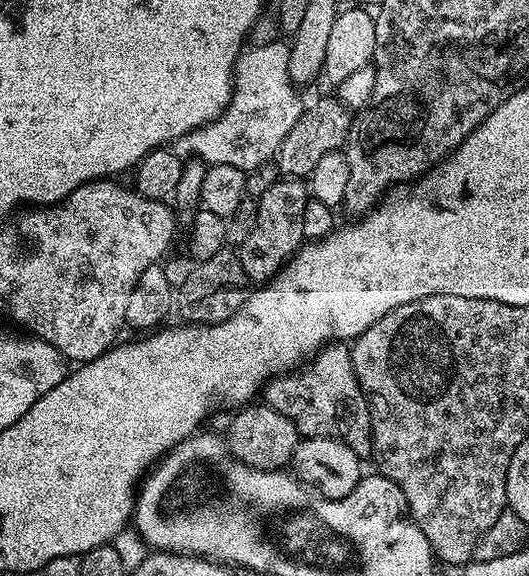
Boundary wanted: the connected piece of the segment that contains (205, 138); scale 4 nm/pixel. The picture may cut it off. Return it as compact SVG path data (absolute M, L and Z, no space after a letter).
M264 42L261 46L251 46L236 59L234 89L224 113L207 126L191 130L171 143L170 148L179 158L191 156L208 166L226 164L230 168L249 172L279 155L286 132L298 124L306 106L300 103L301 91L288 71L289 43Z

